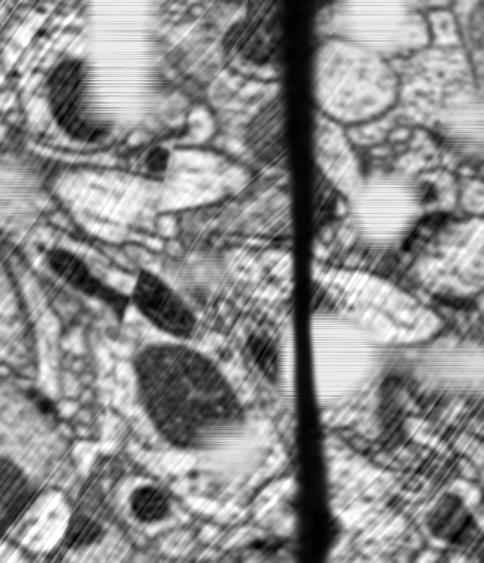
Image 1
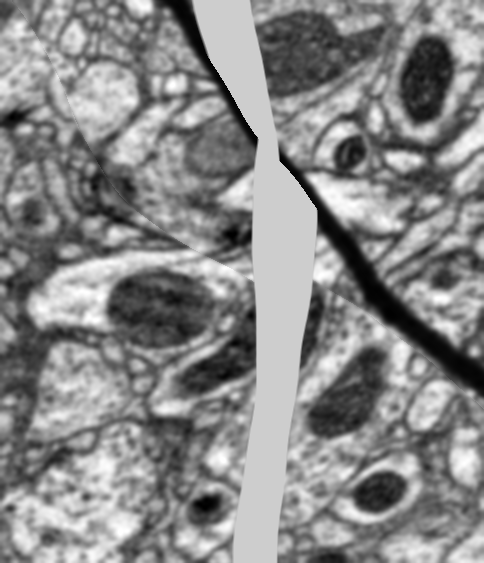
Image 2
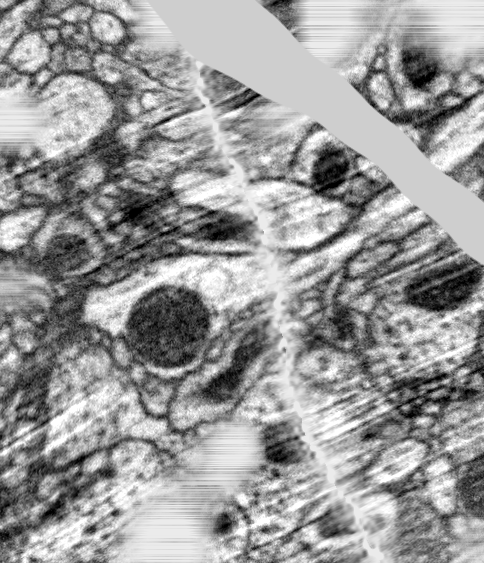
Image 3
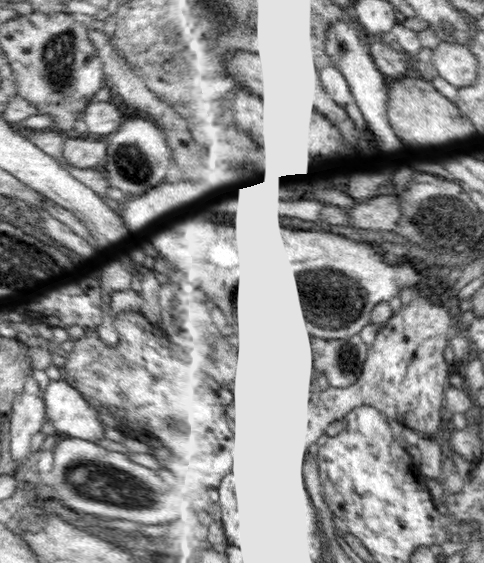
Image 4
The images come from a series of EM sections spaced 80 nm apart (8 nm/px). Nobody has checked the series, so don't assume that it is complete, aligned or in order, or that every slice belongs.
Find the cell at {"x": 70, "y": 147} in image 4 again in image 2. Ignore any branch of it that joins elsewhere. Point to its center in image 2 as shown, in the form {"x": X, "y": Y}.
{"x": 403, "y": 162}

